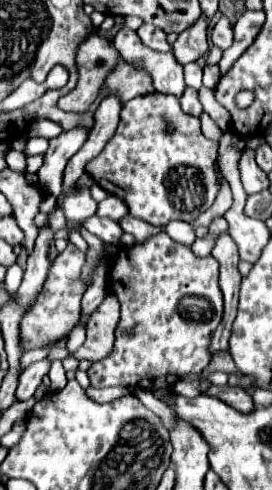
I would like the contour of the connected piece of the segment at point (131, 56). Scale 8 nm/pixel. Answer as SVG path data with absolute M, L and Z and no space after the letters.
M120 30L118 36L114 38L114 46L122 54L122 58L132 64L134 68L146 70L154 82L154 88L164 94L174 94L176 98L182 96L182 90L186 88L184 76L182 76L182 66L176 62L174 64L174 54L172 52L156 52L148 46L142 44L138 34L134 30Z

